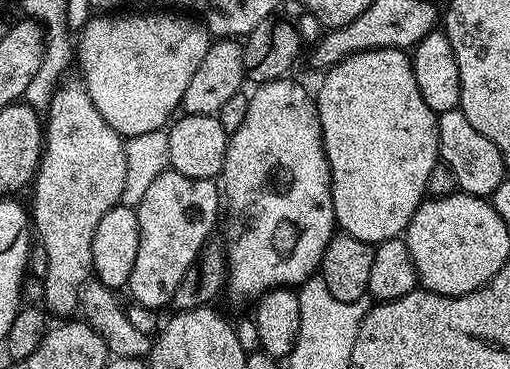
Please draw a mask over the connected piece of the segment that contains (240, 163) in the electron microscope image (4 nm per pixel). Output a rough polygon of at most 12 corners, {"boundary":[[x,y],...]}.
{"boundary":[[252,90],[220,184],[230,286],[314,276],[335,232],[311,93]]}

